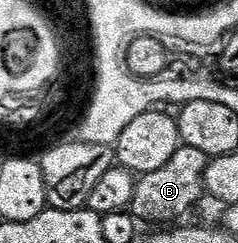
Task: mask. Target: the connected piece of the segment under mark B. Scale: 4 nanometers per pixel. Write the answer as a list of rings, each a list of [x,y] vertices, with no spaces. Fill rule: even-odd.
[[[181,145],[178,153],[174,153],[174,157],[170,157],[170,161],[166,161],[166,165],[162,165],[162,169],[154,169],[154,173],[146,173],[139,176],[136,180],[136,188],[134,189],[134,197],[130,208],[131,215],[144,223],[168,223],[164,225],[172,225],[175,219],[180,219],[200,198],[205,198],[204,190],[204,174],[208,168],[210,156],[202,153],[202,149],[194,149],[193,147],[185,147]]]

